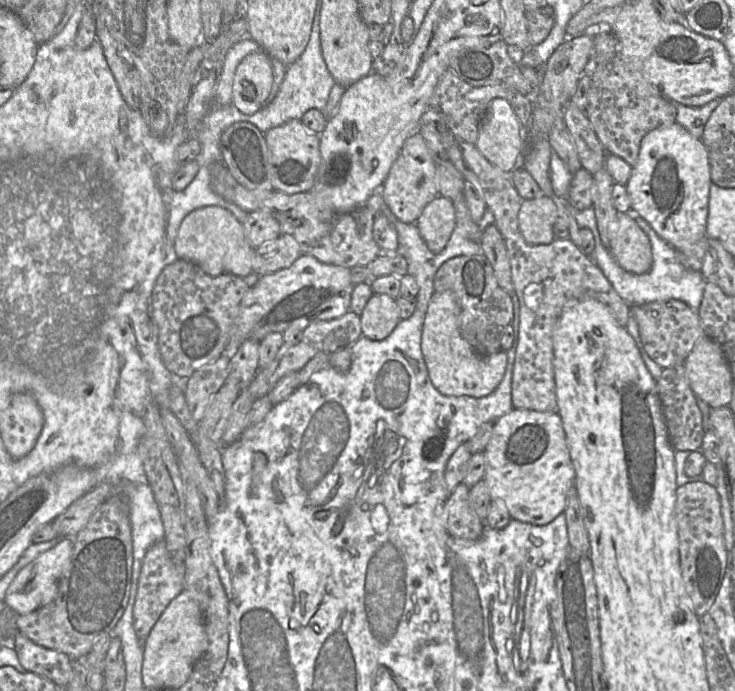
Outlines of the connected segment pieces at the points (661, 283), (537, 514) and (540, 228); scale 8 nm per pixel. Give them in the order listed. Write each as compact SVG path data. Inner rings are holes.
M594 207L584 210L578 210L576 219L580 229L587 228L595 240L594 262L601 269L607 279L610 281L616 292L630 306L649 304L657 301L679 300L686 303L693 311L697 313L703 298L704 288L707 283L701 271L693 271L685 268L678 260L676 250L661 239L653 228L640 215L630 209L627 213L633 218L641 229L648 236L652 248L653 263L650 271L644 274L633 274L625 271L612 256L609 248L602 242L598 227Z
M514 408L497 419L484 450L485 481L491 500L502 501L510 518L523 523L543 526L562 514L569 490L574 487L575 470L570 458L562 421L557 412L539 412Z
M549 196L523 200L518 222L525 241L530 245L552 243L556 239L553 226L557 217L557 207Z

